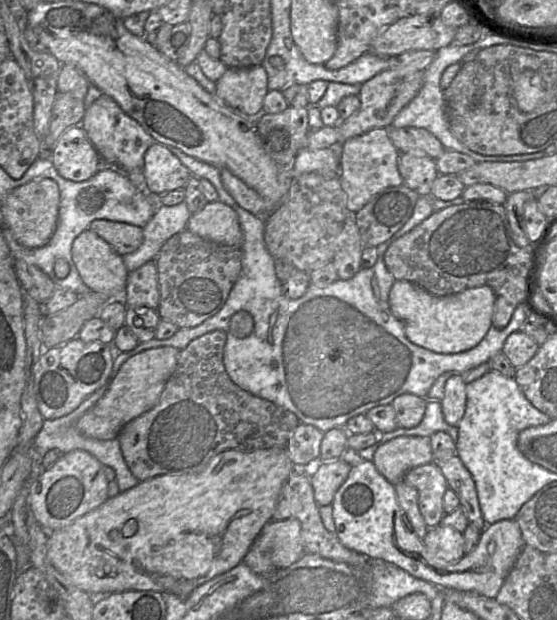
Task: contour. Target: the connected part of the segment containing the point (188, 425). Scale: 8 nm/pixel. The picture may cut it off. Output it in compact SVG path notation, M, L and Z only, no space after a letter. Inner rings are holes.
M208 332L192 340L179 352L178 362L155 406L126 424L117 436L124 460L132 474L146 481L164 474L195 474L203 471L210 460L226 450L255 451L285 448L300 425L291 411L254 396L238 387L228 376L223 364L226 334Z

